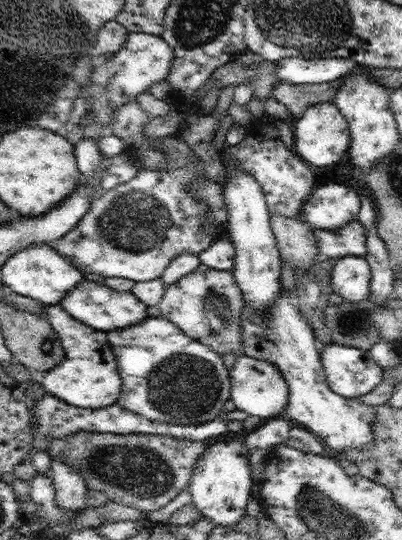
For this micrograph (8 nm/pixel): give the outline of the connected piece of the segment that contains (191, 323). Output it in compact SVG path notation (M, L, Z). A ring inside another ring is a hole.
M202 263L189 274L182 276L177 282L167 285L163 298L157 304L163 319L173 322L183 334L210 346L217 354L235 351L238 357L242 354L241 314L245 307L243 295L232 272L209 268Z

